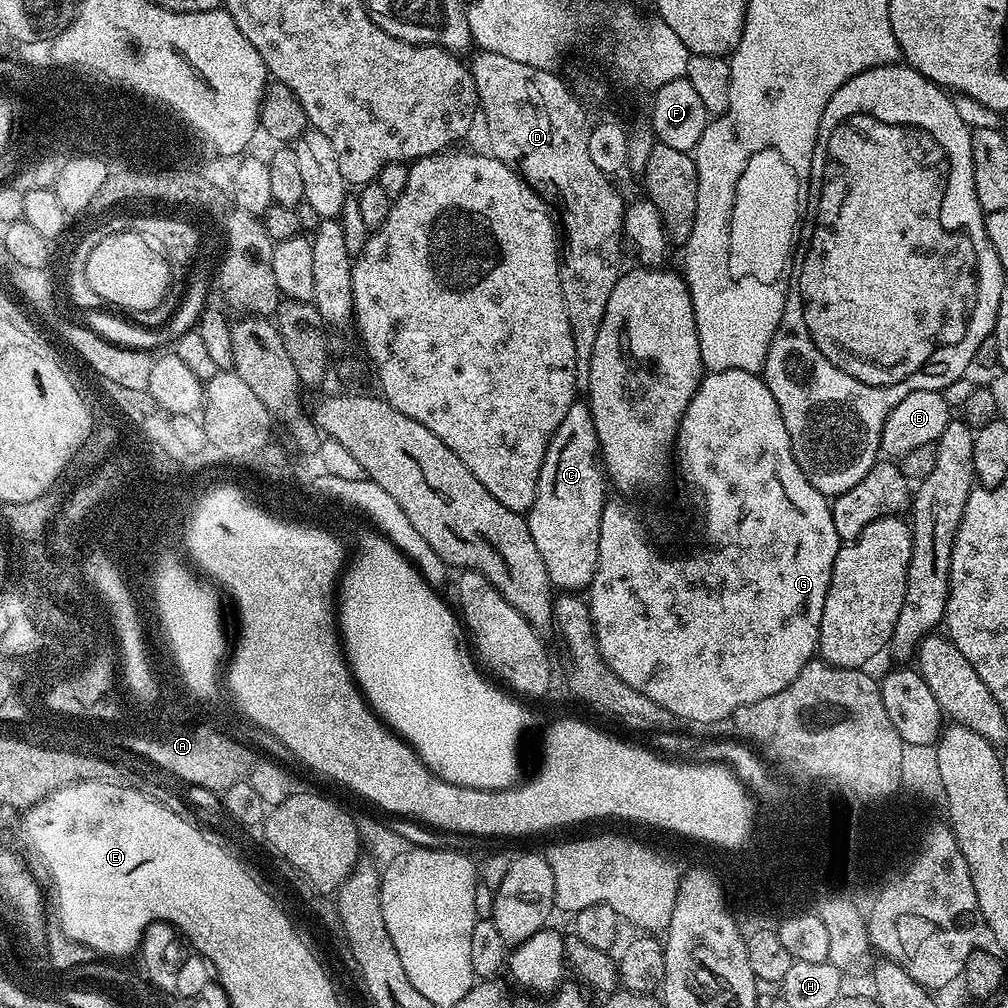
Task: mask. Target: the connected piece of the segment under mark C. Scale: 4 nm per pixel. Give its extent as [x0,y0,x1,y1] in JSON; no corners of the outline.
[526,402,606,594]

